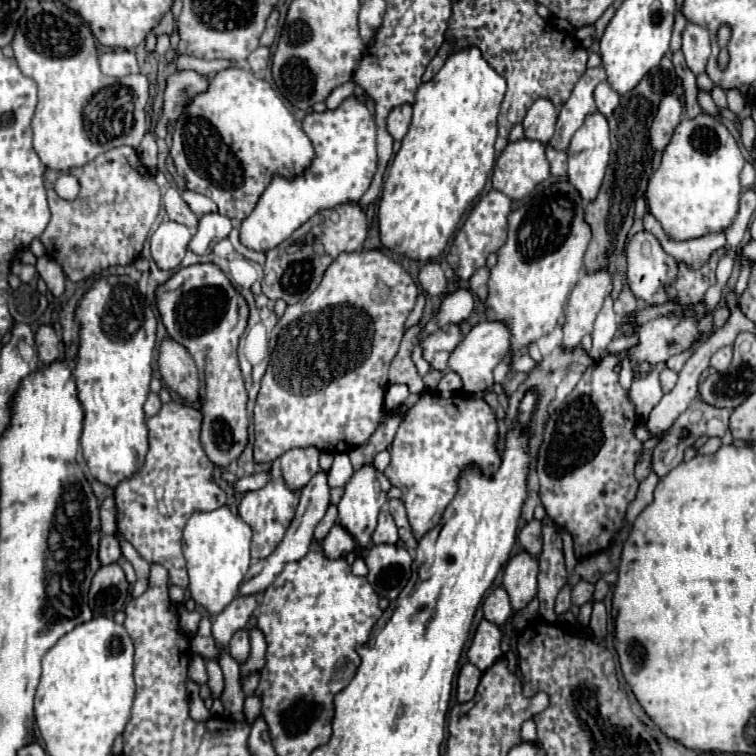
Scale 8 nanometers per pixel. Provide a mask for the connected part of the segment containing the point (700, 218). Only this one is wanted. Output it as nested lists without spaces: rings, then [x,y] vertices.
[[[706,113],[698,115],[696,119],[682,119],[674,131],[672,141],[662,153],[660,167],[650,177],[646,189],[648,211],[660,221],[662,229],[666,231],[666,235],[670,235],[670,239],[696,239],[698,235],[706,235],[706,231],[726,231],[738,215],[742,191],[740,173],[744,163],[746,159],[742,157],[736,139],[720,121]]]

